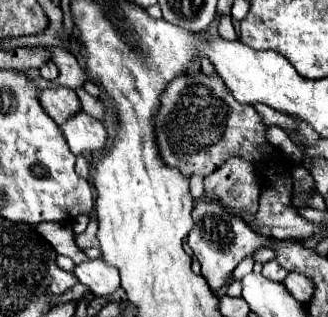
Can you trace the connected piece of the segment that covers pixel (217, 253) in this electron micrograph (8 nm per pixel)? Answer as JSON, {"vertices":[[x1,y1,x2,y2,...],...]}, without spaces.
{"vertices":[[199,199,193,209,193,219,195,227,191,229,187,243,193,249,197,261,201,263,201,275,207,279,211,291,219,293,219,289,227,287,227,283,231,281,233,269,255,249,263,247,265,237,259,237,243,219,231,215,223,205,215,201]]}

